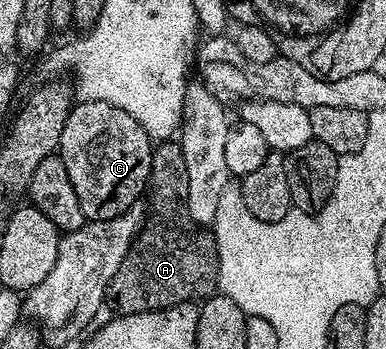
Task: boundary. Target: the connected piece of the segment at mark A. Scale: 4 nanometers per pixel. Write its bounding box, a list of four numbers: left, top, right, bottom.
[106,140,218,314]

